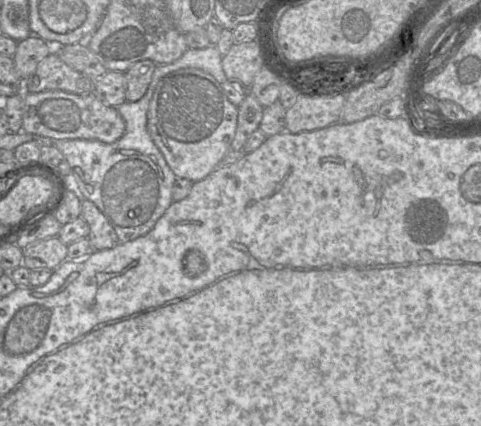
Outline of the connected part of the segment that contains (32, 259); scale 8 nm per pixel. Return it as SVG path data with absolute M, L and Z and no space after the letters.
M50 237L28 245L23 250L23 263L26 268L49 268L55 269L67 257L67 246L56 237Z

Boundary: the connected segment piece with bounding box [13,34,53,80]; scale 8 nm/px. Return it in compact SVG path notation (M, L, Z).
M30 35L18 41L16 52L13 56L16 71L22 80L31 76L38 64L53 52L53 46L39 37Z

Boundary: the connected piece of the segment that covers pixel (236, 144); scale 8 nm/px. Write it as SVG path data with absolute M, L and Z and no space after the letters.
M247 90L246 96L238 106L238 119L232 150L242 150L249 136L259 128L264 107Z

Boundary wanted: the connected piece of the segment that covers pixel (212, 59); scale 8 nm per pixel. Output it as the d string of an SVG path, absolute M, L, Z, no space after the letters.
M209 45L202 49L188 48L186 52L173 63L157 65L148 88L156 88L161 78L182 68L197 68L203 70L222 84L227 81L227 77L222 68L222 58L223 56L218 51L216 45Z

